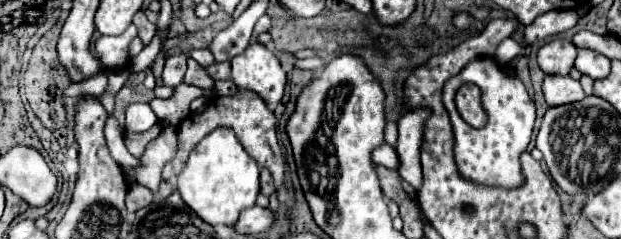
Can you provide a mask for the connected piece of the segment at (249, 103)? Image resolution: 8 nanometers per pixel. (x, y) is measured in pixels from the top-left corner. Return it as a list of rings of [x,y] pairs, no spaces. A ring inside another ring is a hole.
[[[239,90],[235,96],[213,98],[205,112],[189,114],[179,124],[179,150],[177,150],[177,156],[163,166],[163,174],[161,174],[163,180],[169,180],[169,178],[177,176],[183,170],[183,166],[185,166],[191,150],[195,148],[195,144],[199,144],[201,138],[205,138],[209,132],[213,132],[215,128],[221,128],[221,126],[233,128],[237,138],[239,138],[239,142],[247,150],[247,154],[259,166],[263,166],[263,168],[267,168],[271,172],[273,182],[275,182],[275,190],[279,194],[279,190],[285,186],[285,164],[283,164],[281,148],[279,148],[279,142],[277,142],[277,134],[275,134],[275,114],[263,104],[263,100],[257,94],[247,92],[247,90]]]

